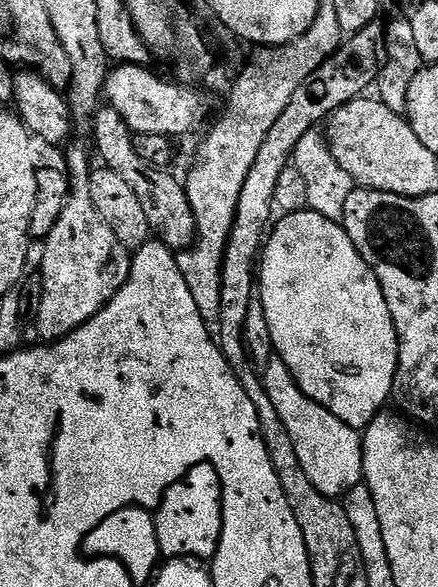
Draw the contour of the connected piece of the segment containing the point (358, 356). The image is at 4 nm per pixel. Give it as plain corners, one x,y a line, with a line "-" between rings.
309,209
283,215
271,227
262,247
262,257
258,262
258,297
262,300
262,308
266,312
266,324
270,324
270,340
275,357
280,358
286,364
286,368
294,376
298,388
302,388
302,392
306,392
306,396
310,396
310,400
314,400
318,404
322,404
322,408
334,412
334,416
338,416
338,420
350,424
350,428
363,431
364,427
374,420
374,416
387,407
384,405
392,398
392,385
400,355
400,337
396,335
394,320
390,316
386,296
382,296
378,276
374,276
374,272
368,267
366,260
350,240
343,225
340,222
331,222
326,216

